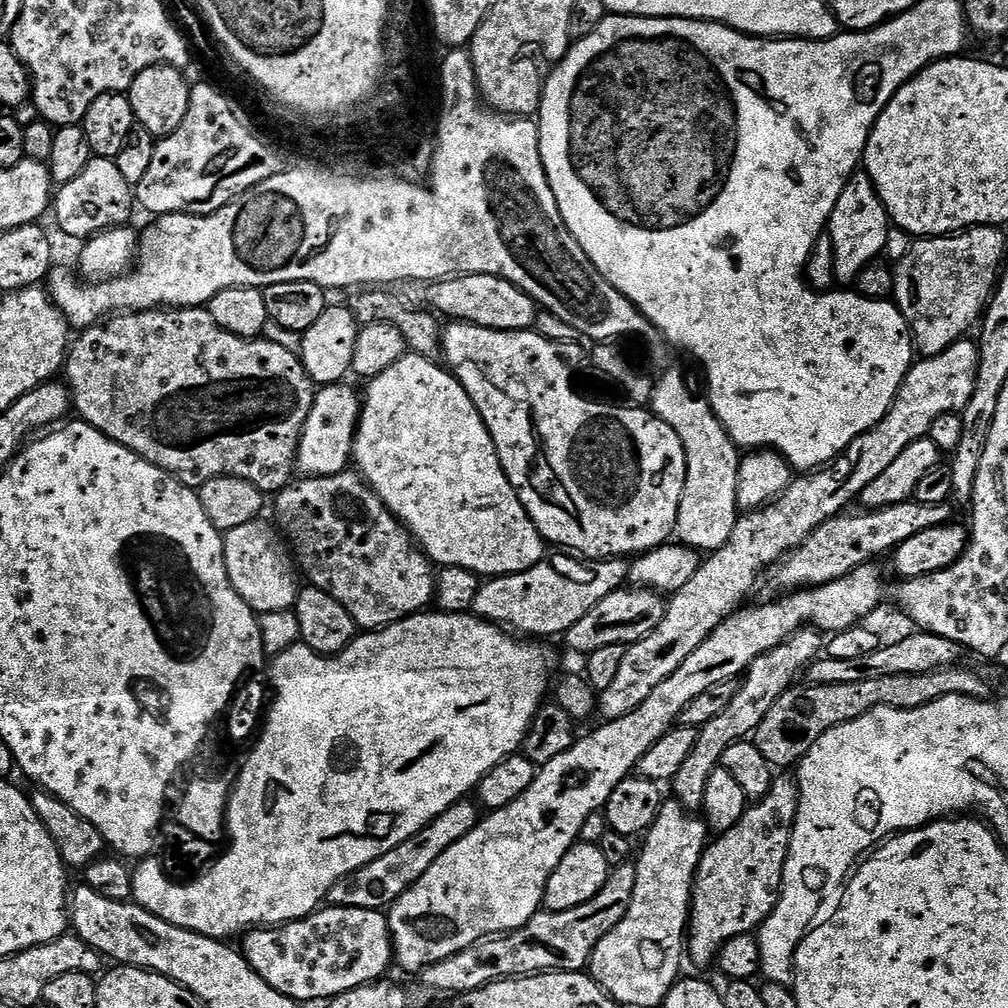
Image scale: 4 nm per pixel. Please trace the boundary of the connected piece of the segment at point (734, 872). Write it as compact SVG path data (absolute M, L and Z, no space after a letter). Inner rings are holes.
M788 774L775 777L770 790L765 796L755 801L742 814L742 822L734 830L719 833L704 849L704 856L696 871L696 880L692 883L692 911L688 918L688 935L686 937L686 956L698 967L711 965L719 956L722 946L738 934L755 933L764 919L774 910L780 897L780 887L784 877L786 858L790 850L792 827L796 821L796 811L800 805L800 791L795 779Z

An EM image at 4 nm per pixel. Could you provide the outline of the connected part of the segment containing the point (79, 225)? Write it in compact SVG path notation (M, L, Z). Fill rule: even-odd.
M94 158L74 178L74 182L59 185L54 196L54 212L56 208L56 224L68 236L79 242L97 236L99 232L107 232L110 228L122 228L129 223L134 209L134 186L122 178L115 160Z

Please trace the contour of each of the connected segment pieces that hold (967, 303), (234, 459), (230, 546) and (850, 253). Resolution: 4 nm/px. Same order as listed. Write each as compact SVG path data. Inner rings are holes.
M981 226L946 236L920 238L910 244L909 252L904 257L895 261L894 304L900 315L906 318L915 351L917 348L921 357L942 354L942 350L965 339L971 333L968 331L981 323L1002 271L1000 263L1004 260L1004 236L1000 232L1003 231L996 226Z
M201 306L199 308L151 308L145 312L125 312L123 314L113 315L111 318L101 319L99 324L92 325L91 328L83 329L79 333L80 336L71 341L68 354L66 357L66 383L68 385L68 391L72 394L72 405L74 407L75 415L83 423L90 425L94 430L98 430L102 434L106 434L106 438L110 438L114 442L118 442L122 446L126 446L126 450L130 450L134 454L141 456L146 462L150 462L154 466L158 466L164 472L169 472L172 477L185 484L187 488L194 488L199 490L206 482L210 482L211 479L218 478L219 476L233 476L238 479L245 479L246 482L252 483L258 488L258 490L265 494L279 494L281 490L288 487L293 483L294 475L297 471L296 467L296 455L298 454L298 446L300 445L300 439L302 438L302 430L306 426L306 418L310 414L310 406L312 405L312 397L314 395L314 385L312 379L308 377L308 371L304 369L304 363L300 360L297 353L286 350L286 346L278 346L274 342L265 340L263 338L257 338L254 340L247 340L242 338L238 334L230 334L226 330L222 330L222 326L218 326L218 322L214 322L214 318L208 313L207 307Z
M255 519L223 533L226 570L234 590L253 612L286 612L300 595L302 584L296 581L298 565L285 537L273 525L272 529L263 522L263 519Z
M867 174L853 175L842 190L838 206L834 206L826 229L826 235L834 246L834 274L837 285L855 285L858 274L862 274L866 266L870 266L885 255L889 229L888 211L874 182Z

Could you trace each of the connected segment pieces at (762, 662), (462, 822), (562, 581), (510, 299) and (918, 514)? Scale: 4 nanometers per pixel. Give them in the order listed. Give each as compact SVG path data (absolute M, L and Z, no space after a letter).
M809 626L800 628L793 636L787 636L781 644L774 646L774 650L766 650L766 654L754 658L754 662L739 681L740 689L738 694L734 694L734 698L730 698L730 706L726 706L726 710L722 710L722 714L710 718L710 722L706 722L706 726L698 729L694 750L690 750L686 763L678 769L678 774L674 774L674 778L670 782L670 788L672 788L671 795L679 800L689 812L696 814L701 811L702 794L706 794L706 786L710 783L710 774L714 774L714 770L720 767L722 754L726 754L726 750L730 750L730 746L734 746L734 742L747 740L756 733L758 726L762 726L762 718L766 718L766 714L770 714L770 709L774 707L774 702L778 702L778 698L782 698L782 694L801 679L802 673L815 660L821 659L825 648L825 637L817 629Z
M471 799L460 800L438 814L438 818L431 820L422 830L418 830L418 834L406 838L406 842L394 846L394 850L382 854L382 858L374 858L374 862L334 882L326 897L327 903L338 908L387 909L403 892L410 890L410 886L414 886L414 882L418 882L418 878L422 878L422 874L426 874L426 870L430 870L430 866L438 862L439 856L446 854L446 850L450 850L450 846L458 842L458 838L466 838L466 834L470 834L470 830L474 830L481 819L481 809Z
M576 554L545 555L530 570L485 579L474 598L471 611L482 620L498 624L524 638L544 638L568 632L578 618L590 614L602 598L625 587L629 561L589 560Z
M490 274L450 276L447 280L429 283L427 288L429 300L427 303L441 317L449 316L447 319L452 322L462 320L467 324L486 326L490 330L503 332L527 332L536 323L538 315L536 301L529 298L521 288L506 282L500 276Z
M911 500L896 506L864 510L862 514L843 512L832 516L802 546L788 553L771 569L772 584L780 592L789 592L836 581L848 576L858 566L871 563L876 556L893 551L919 531L949 523L955 517L953 509L951 503L928 505Z

